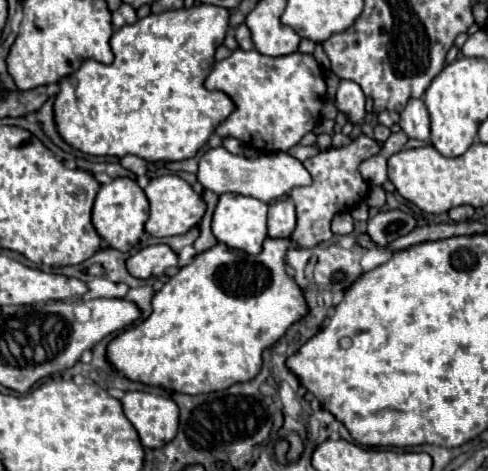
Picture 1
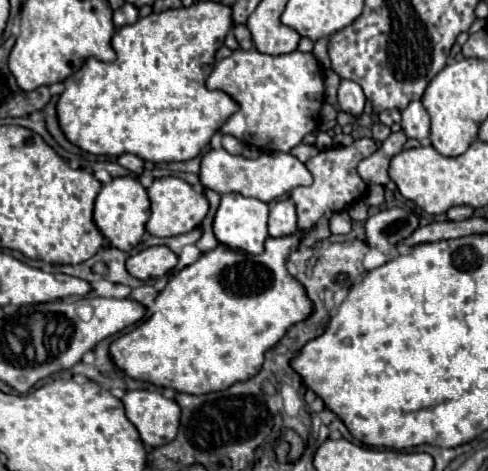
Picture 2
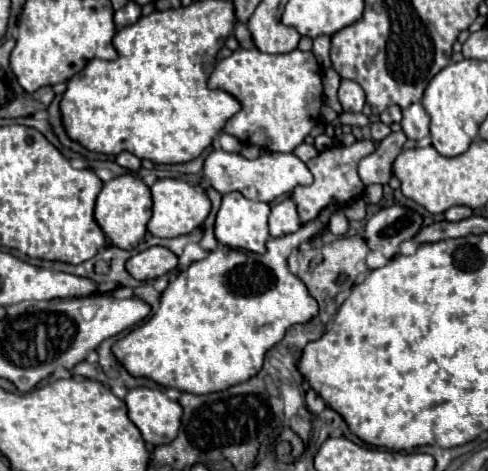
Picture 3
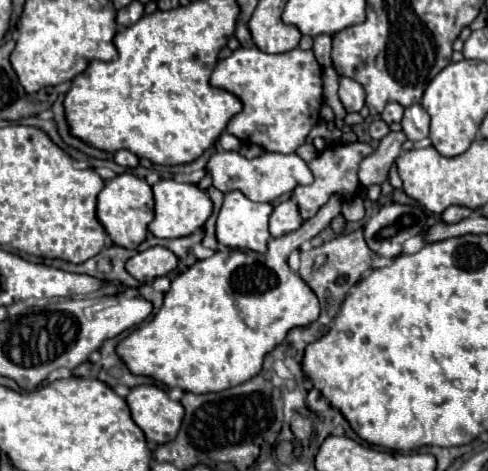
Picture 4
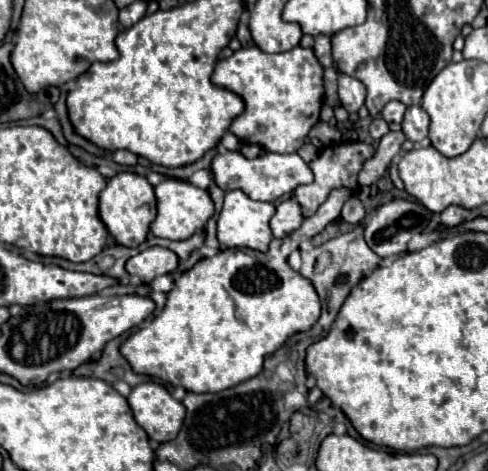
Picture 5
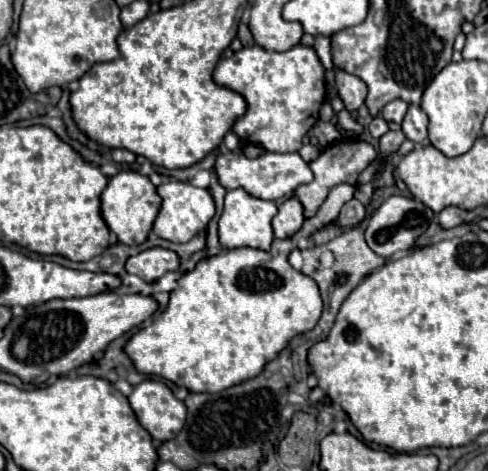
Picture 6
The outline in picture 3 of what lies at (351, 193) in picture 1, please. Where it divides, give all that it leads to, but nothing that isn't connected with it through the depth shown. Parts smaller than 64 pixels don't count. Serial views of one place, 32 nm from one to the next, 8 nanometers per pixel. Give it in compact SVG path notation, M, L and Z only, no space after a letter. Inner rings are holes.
M356 140L352 146L334 146L334 148L326 148L324 152L320 152L316 158L312 158L308 162L310 172L314 174L314 182L310 186L296 186L292 190L292 198L298 206L298 214L300 214L300 222L306 224L310 220L314 220L320 210L324 210L332 200L336 200L340 206L348 204L350 200L356 200L362 196L364 192L364 184L356 172L358 162L374 152L374 144L368 140Z

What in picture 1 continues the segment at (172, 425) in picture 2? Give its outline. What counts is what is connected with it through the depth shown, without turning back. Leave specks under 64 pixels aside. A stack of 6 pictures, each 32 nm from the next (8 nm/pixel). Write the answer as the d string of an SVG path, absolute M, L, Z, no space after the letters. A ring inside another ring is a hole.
M126 392L122 406L146 448L160 448L176 436L178 406L172 398L152 392Z

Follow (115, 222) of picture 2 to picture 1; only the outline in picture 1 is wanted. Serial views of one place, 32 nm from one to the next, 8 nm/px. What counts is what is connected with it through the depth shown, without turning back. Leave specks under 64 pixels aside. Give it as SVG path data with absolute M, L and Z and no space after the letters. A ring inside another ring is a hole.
M114 178L110 184L104 184L100 188L92 210L92 222L110 248L116 248L120 252L130 252L144 234L148 212L150 212L148 198L144 190L138 186L138 182L132 178Z

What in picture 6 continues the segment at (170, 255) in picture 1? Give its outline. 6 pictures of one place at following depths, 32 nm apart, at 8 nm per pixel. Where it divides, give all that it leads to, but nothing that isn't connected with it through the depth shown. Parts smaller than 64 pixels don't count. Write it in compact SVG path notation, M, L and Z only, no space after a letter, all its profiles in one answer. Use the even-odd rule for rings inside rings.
M150 248L126 260L126 272L146 282L162 278L166 272L178 270L178 256L166 248Z

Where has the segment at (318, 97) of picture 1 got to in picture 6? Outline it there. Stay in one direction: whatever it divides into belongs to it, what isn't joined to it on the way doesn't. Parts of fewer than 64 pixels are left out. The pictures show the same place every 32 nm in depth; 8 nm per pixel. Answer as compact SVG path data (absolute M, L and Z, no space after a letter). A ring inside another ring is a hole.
M254 44L250 48L242 48L242 50L234 52L232 58L218 62L218 66L214 70L214 80L220 86L236 90L248 102L246 114L240 120L236 120L232 132L242 142L258 144L270 152L298 152L302 146L302 138L318 122L318 110L326 100L324 66L322 66L316 50L310 46L302 46L302 44L296 44L294 48L290 48L286 52L268 52L258 44Z

